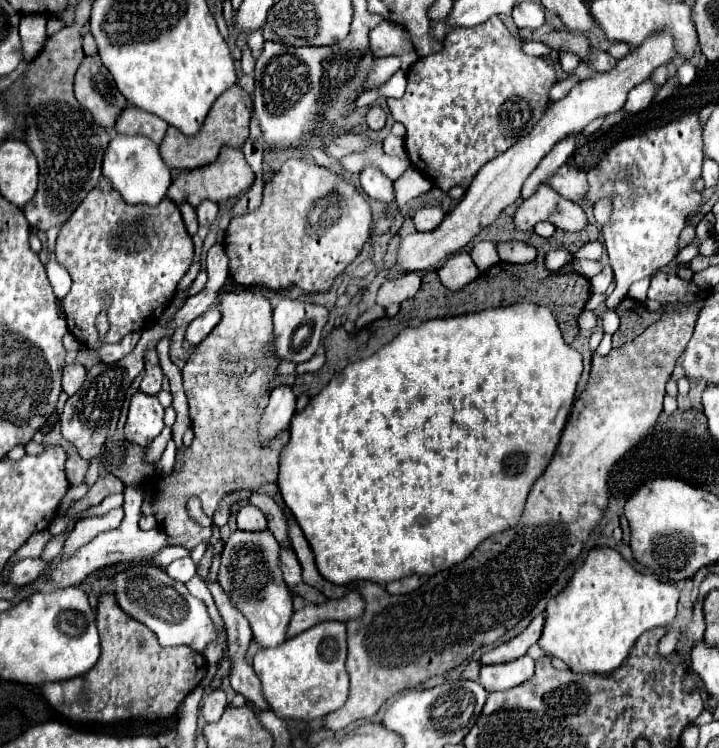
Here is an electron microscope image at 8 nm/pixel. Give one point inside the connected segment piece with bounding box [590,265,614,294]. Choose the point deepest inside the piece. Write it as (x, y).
(599, 283)

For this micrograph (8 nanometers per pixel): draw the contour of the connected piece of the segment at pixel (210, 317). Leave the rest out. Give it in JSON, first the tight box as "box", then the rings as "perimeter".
{"box":[184,308,220,346],"perimeter":[[[210,308],[206,310],[202,316],[198,316],[196,320],[192,320],[186,328],[186,334],[184,334],[184,340],[188,340],[192,346],[200,344],[212,330],[214,326],[220,322],[220,312],[216,308]]]}

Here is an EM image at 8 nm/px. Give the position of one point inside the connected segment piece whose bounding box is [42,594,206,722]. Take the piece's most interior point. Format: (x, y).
(134, 676)

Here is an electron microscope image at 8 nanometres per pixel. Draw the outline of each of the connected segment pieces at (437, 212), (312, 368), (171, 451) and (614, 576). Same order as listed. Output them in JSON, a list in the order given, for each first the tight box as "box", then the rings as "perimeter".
[{"box":[412,206,444,232],"perimeter":[[[428,206],[428,208],[420,208],[412,218],[418,232],[430,232],[444,220],[444,212],[438,206]]]},{"box":[298,354,325,372],"perimeter":[[[315,354],[309,361],[298,365],[298,372],[316,372],[324,365],[325,361],[324,354]]]},{"box":[156,440,176,474],"perimeter":[[[170,440],[168,448],[164,450],[164,454],[160,458],[160,462],[156,464],[156,470],[162,470],[162,474],[170,472],[174,468],[174,456],[176,456],[176,444],[174,444],[174,440]]]},{"box":[538,546,680,674],"perimeter":[[[598,546],[588,552],[584,564],[572,574],[566,588],[548,600],[544,630],[538,644],[546,654],[560,658],[576,674],[610,674],[626,660],[628,650],[642,632],[668,626],[674,620],[678,598],[680,592],[672,584],[664,584],[652,574],[634,570],[620,552],[608,546]]]}]

